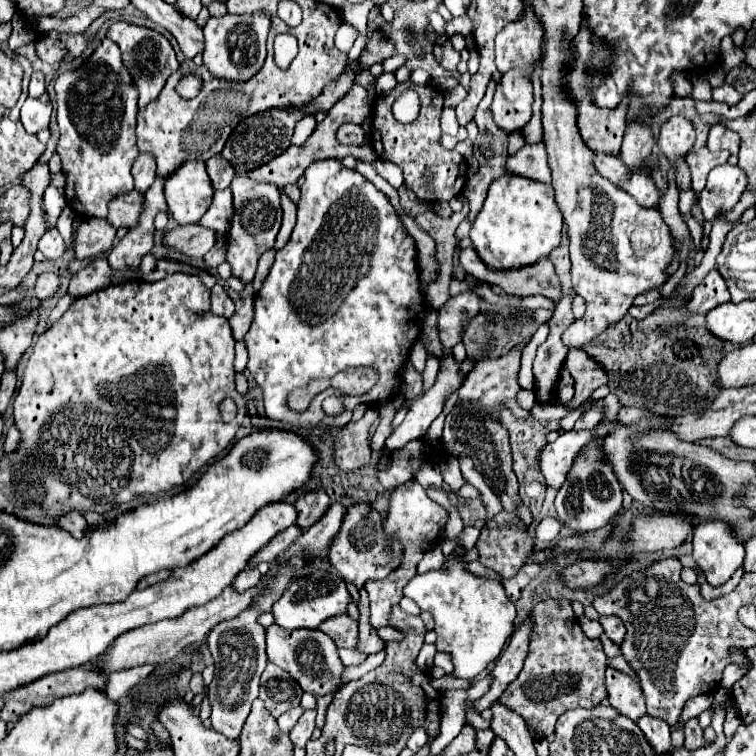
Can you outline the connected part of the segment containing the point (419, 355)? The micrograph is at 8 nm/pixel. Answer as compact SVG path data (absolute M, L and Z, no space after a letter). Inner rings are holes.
M419 341L413 343L409 359L411 359L411 363L413 363L413 367L415 367L417 371L423 371L423 367L425 367L425 359L427 359L427 351L423 349L423 345L421 345Z

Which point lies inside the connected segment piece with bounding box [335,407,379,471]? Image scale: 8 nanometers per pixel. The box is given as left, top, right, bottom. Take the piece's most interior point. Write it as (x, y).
(354, 453)

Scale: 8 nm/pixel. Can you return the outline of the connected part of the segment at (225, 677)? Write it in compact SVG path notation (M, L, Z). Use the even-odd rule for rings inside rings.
M281 565L277 579L259 593L253 607L243 611L239 617L219 623L217 627L213 627L213 631L207 637L207 645L213 655L213 663L215 663L215 677L207 691L207 697L211 703L211 723L213 723L215 731L223 733L229 739L237 739L241 735L241 729L249 715L251 703L259 695L259 677L267 665L265 629L257 623L257 615L263 611L271 611L273 601L277 601L281 597L281 593L289 587L291 579L293 579L291 569L287 565Z

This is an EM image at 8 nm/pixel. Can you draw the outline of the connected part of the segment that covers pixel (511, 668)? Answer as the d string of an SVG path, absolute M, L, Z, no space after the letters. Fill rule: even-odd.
M531 615L525 617L525 621L513 631L509 645L503 649L503 653L499 655L491 675L493 675L493 683L491 689L475 701L475 709L481 713L483 709L491 707L491 703L495 703L501 693L505 691L505 687L509 685L509 681L513 681L519 671L523 669L523 661L527 657L527 645L529 645L529 633L533 633L533 619Z

